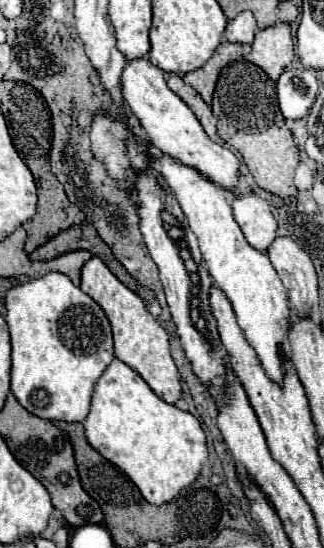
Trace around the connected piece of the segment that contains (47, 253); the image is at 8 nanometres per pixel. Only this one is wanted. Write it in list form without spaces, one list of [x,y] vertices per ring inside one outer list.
[[[81,223],[81,225],[61,231],[57,237],[53,237],[45,245],[37,247],[29,257],[35,261],[49,261],[63,253],[79,251],[79,249],[91,251],[93,255],[101,257],[103,263],[107,263],[107,267],[111,271],[115,271],[115,275],[119,275],[121,283],[127,283],[127,287],[131,287],[131,291],[139,291],[139,283],[125,271],[125,267],[115,259],[111,249],[103,243],[103,239],[99,239],[95,227],[89,223]]]

